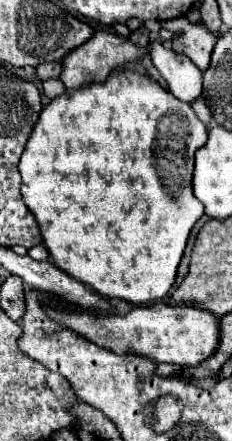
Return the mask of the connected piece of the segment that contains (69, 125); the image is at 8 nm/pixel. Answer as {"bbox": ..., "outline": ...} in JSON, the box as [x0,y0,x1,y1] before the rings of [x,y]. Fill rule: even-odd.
{"bbox":[18,70,206,306],"outline":[[[114,70],[106,82],[102,84],[88,84],[78,90],[66,90],[62,96],[54,98],[40,114],[32,136],[22,152],[18,170],[22,174],[22,200],[28,206],[28,210],[36,216],[36,222],[40,226],[42,242],[54,262],[62,272],[70,274],[74,280],[92,286],[100,296],[112,298],[112,300],[126,300],[136,306],[152,302],[152,300],[166,300],[168,292],[176,280],[178,264],[184,254],[188,236],[192,226],[202,218],[204,204],[198,202],[198,198],[192,194],[192,172],[194,172],[194,154],[206,144],[206,126],[198,120],[192,106],[186,102],[176,100],[170,92],[166,92],[158,82],[150,80],[148,76],[142,76],[132,70]]]}

